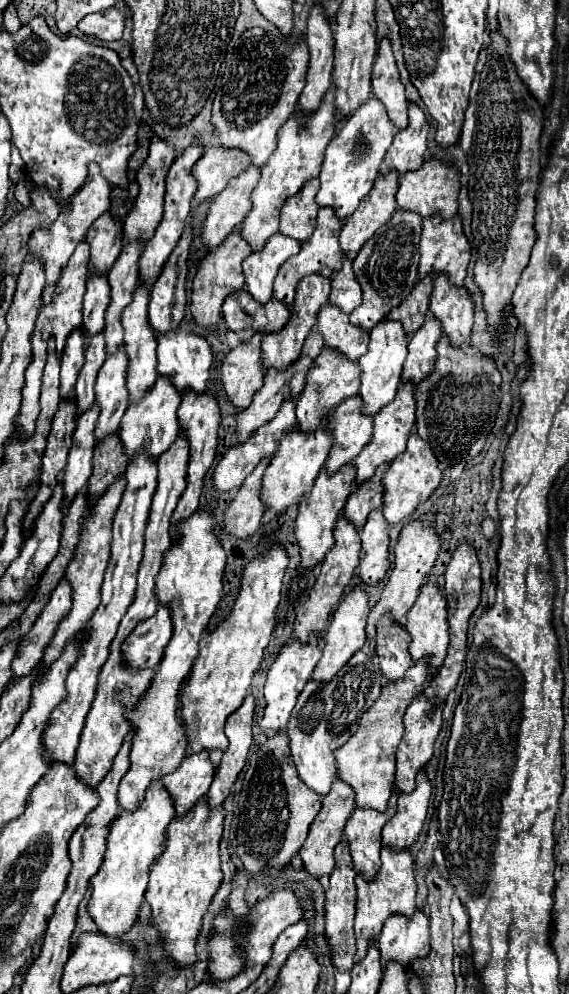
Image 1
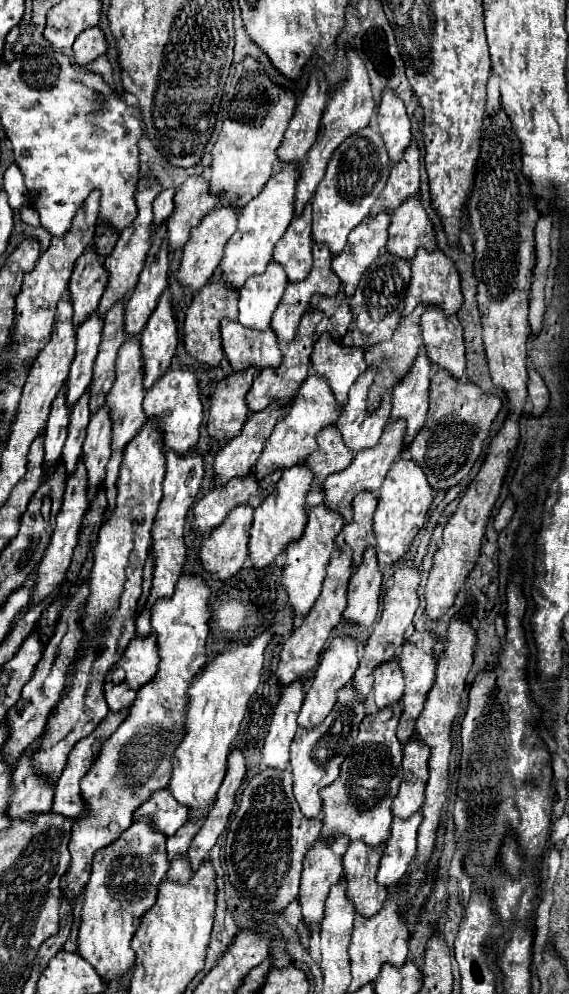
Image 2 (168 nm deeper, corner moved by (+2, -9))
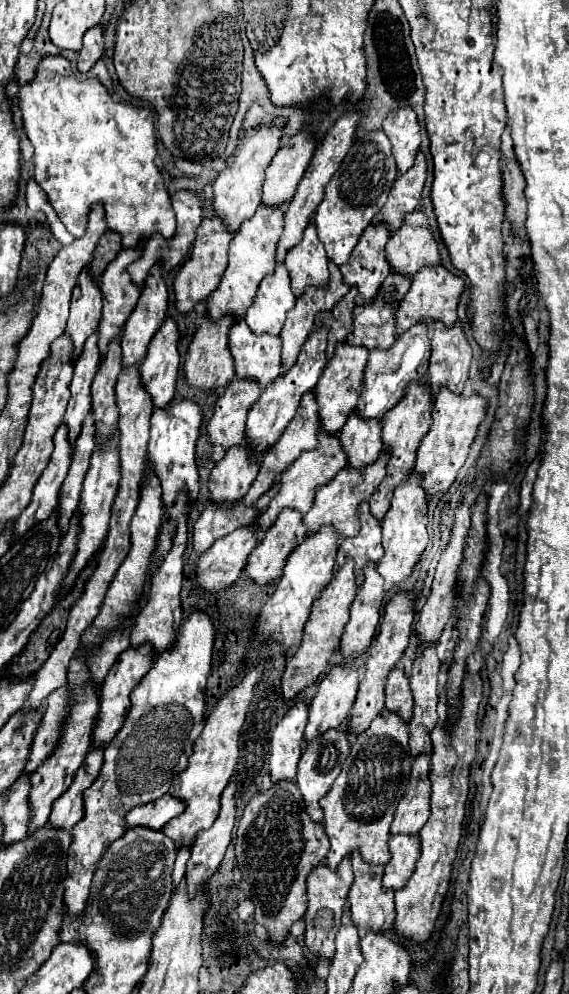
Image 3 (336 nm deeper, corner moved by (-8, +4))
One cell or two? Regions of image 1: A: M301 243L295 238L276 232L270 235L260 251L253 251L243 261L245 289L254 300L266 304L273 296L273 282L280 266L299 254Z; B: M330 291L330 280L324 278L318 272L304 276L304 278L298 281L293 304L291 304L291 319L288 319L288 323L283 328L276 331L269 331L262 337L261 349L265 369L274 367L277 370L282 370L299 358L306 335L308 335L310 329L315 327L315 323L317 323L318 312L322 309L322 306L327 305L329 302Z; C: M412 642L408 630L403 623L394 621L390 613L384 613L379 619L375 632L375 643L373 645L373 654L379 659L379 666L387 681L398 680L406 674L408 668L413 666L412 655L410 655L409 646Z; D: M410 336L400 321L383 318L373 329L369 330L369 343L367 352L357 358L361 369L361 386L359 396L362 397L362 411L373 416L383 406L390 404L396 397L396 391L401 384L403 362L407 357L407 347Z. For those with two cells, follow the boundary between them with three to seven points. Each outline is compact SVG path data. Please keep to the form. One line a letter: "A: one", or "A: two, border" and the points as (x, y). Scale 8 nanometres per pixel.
A: one
B: one
C: one
D: one

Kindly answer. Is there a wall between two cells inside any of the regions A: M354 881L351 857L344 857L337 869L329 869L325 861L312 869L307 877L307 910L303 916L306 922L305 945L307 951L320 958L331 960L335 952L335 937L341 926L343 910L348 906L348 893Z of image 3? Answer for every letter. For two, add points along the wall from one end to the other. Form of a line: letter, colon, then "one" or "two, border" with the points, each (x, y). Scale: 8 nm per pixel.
A: one

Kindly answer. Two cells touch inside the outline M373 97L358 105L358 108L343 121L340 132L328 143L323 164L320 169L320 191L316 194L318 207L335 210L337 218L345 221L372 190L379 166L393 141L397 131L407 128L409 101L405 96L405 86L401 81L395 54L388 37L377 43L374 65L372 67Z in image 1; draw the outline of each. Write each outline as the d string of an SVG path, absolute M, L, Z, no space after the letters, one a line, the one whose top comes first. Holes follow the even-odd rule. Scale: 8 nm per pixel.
M388 37L381 38L377 43L371 84L373 97L384 104L397 131L407 128L409 101Z
M378 98L358 105L358 108L343 121L340 132L328 143L323 164L320 169L320 191L316 194L318 207L329 207L335 210L337 218L345 221L372 190L379 166L393 141L397 128L388 117L386 107Z

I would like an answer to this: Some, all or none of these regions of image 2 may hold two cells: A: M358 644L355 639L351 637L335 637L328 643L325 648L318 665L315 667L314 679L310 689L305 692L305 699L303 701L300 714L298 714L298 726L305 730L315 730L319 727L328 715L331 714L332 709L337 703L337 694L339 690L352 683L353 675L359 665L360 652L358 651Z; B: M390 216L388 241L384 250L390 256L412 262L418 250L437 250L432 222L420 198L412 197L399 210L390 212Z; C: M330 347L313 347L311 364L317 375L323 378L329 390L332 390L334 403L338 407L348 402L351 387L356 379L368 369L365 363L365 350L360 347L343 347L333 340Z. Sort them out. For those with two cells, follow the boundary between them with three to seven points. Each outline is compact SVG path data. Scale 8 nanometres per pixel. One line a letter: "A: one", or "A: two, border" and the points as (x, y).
A: one
B: one
C: one

